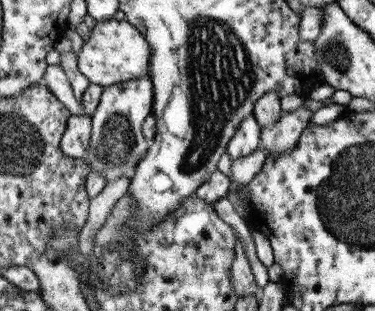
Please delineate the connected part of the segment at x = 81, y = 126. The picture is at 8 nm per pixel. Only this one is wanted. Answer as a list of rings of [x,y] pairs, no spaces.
[[[74,116],[68,119],[67,129],[61,139],[62,152],[67,157],[82,158],[87,155],[91,143],[92,123],[87,116]]]

